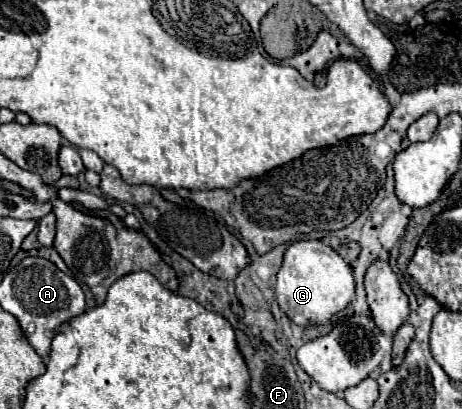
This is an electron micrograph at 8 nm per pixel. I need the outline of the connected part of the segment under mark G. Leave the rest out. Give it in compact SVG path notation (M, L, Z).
M297 241L293 243L283 257L283 265L277 273L277 283L275 283L275 297L281 307L281 311L299 327L315 327L329 323L331 317L339 311L343 311L353 299L355 299L355 281L353 281L353 269L351 265L335 253L327 243L323 241Z

